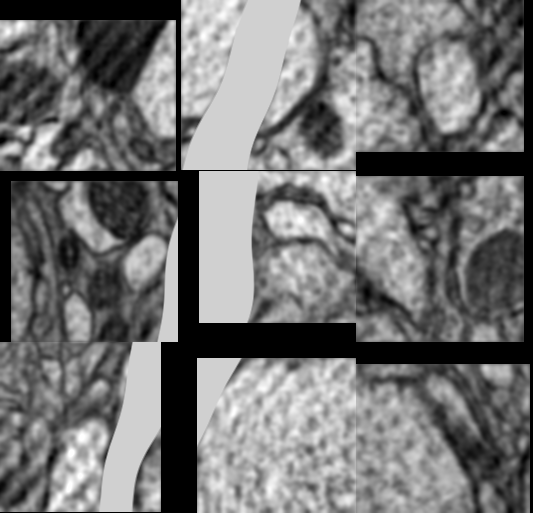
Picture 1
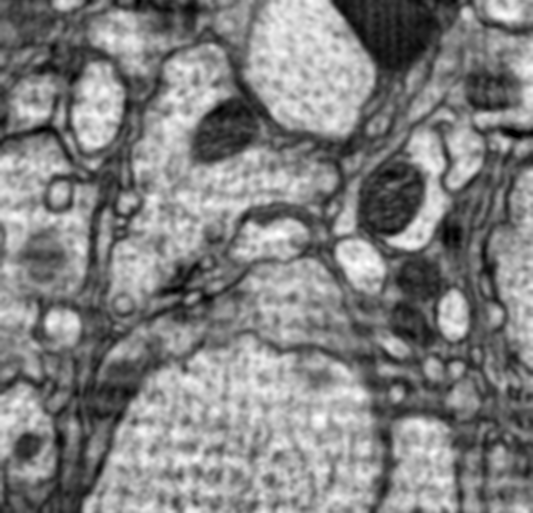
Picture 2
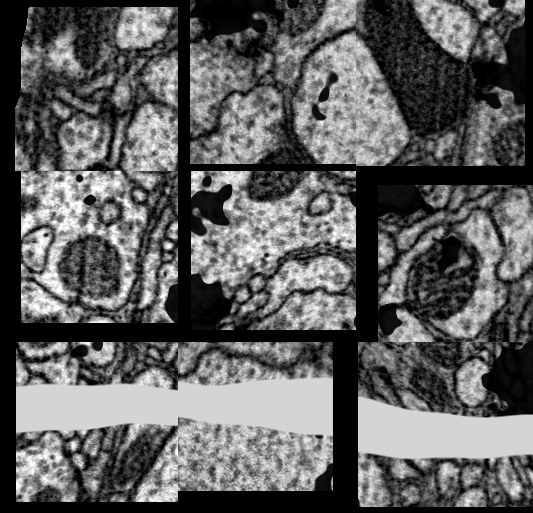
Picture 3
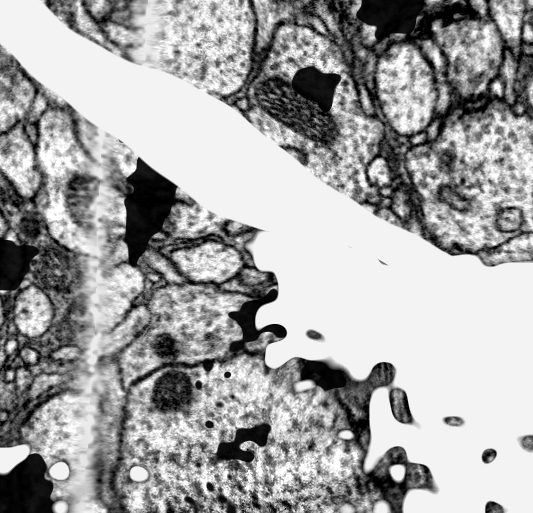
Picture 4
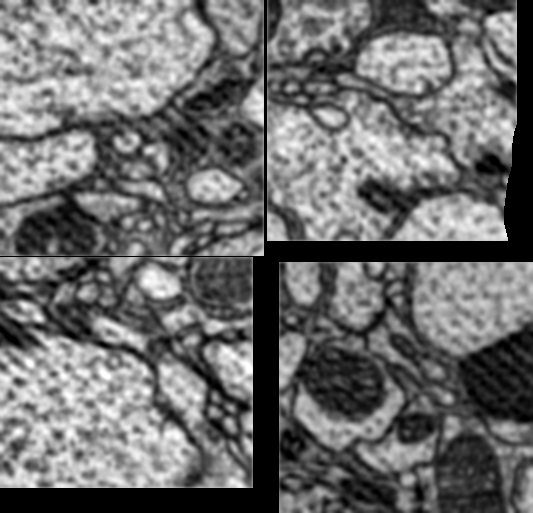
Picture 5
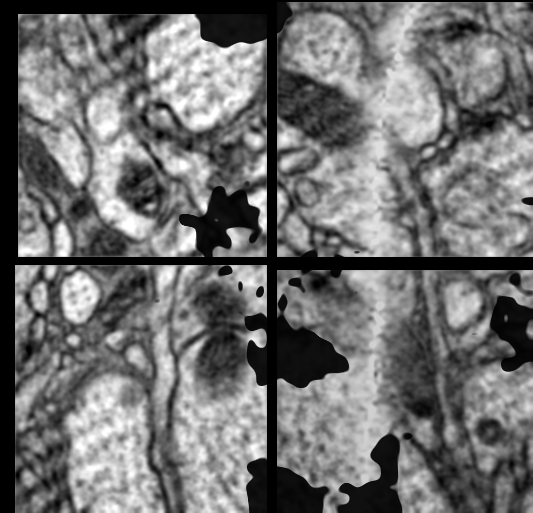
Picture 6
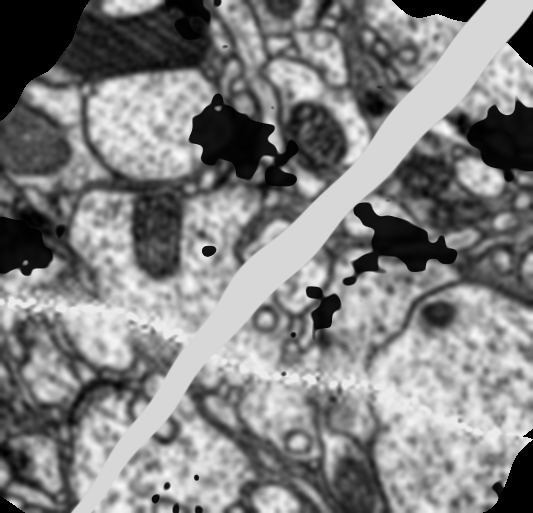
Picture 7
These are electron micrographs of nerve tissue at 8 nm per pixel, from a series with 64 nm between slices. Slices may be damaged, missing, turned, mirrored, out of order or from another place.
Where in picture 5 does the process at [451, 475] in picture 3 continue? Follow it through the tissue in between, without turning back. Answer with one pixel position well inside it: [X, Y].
[133, 169]

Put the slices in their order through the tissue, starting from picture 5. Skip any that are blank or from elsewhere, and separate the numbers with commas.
5, 1, 3, 2, 7, 4, 6

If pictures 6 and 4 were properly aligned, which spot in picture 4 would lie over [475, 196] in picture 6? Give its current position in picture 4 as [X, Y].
[460, 186]

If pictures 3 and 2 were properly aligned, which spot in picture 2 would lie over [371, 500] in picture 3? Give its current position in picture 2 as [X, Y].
[359, 402]

